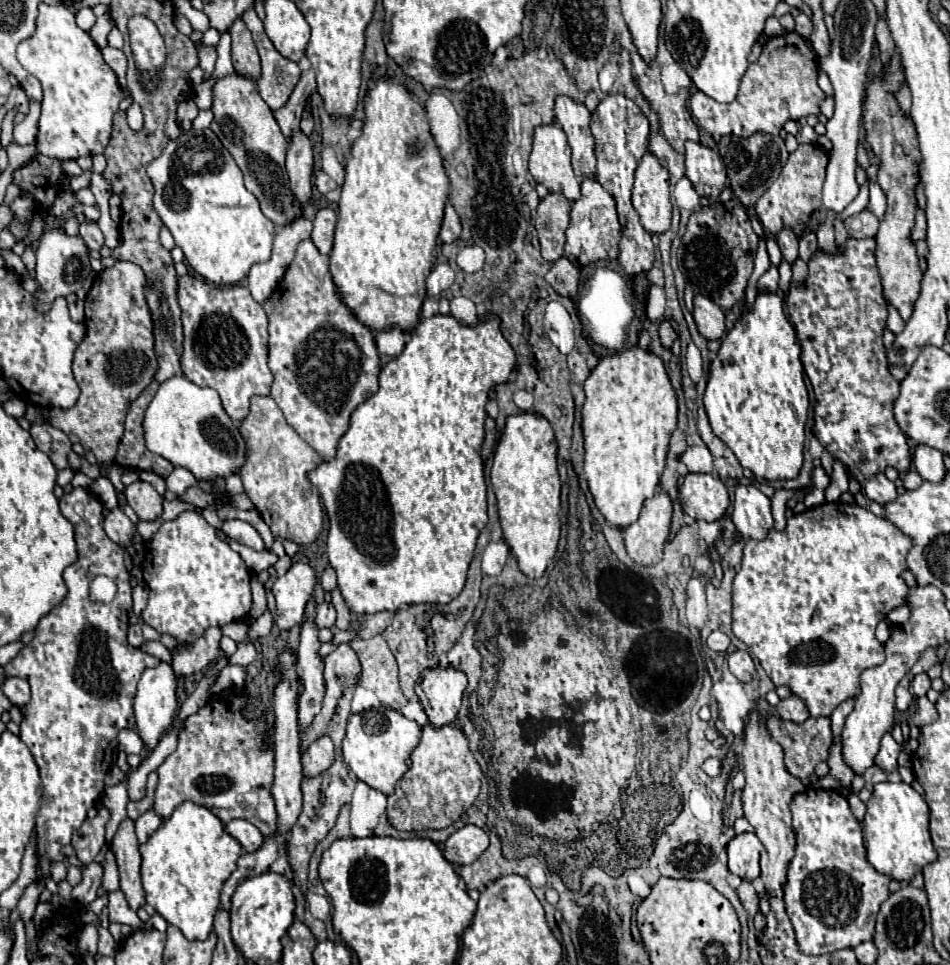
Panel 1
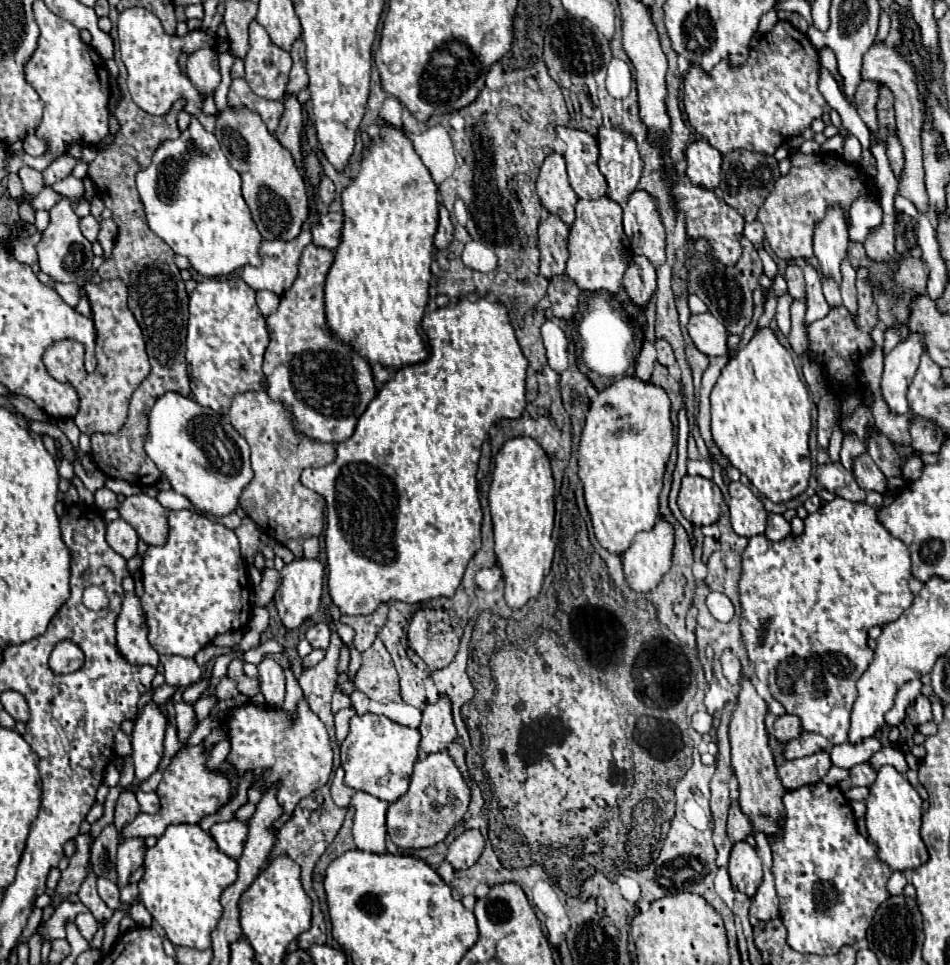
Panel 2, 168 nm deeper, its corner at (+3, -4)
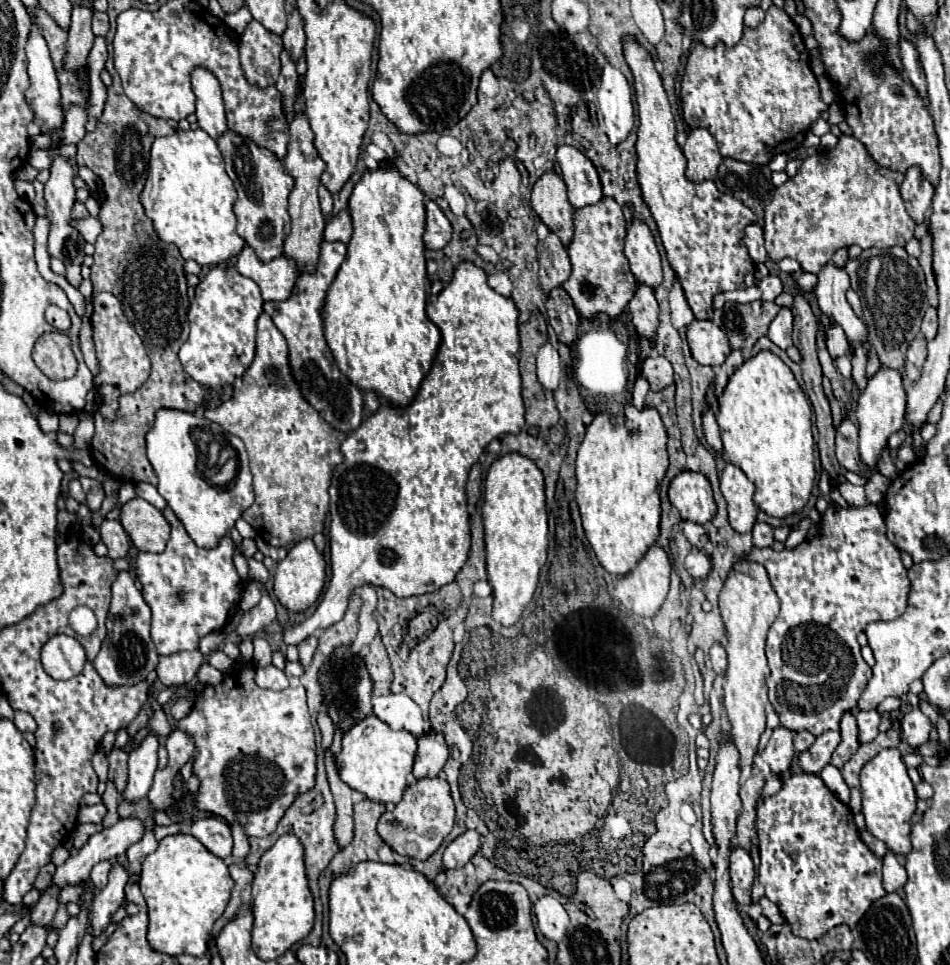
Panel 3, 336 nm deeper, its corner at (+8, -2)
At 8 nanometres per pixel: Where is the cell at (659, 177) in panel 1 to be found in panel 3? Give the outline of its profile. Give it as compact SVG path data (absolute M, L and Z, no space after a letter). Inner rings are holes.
M633 217L627 225L625 255L639 283L645 283L649 287L657 287L661 283L661 255L655 245L655 237L651 229L637 217Z

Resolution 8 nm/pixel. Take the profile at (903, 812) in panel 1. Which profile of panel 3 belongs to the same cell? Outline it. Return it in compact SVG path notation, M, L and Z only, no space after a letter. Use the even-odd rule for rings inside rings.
M883 749L865 763L861 769L861 793L867 829L883 841L889 851L907 855L911 851L911 815L917 809L917 795L899 749Z

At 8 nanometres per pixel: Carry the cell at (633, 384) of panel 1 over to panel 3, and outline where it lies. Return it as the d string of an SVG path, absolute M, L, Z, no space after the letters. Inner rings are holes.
M631 401L625 403L625 423L615 427L605 413L595 413L593 421L585 429L585 437L579 445L575 471L577 489L575 499L581 511L585 537L595 551L599 563L613 575L625 575L633 569L633 563L645 555L645 551L657 541L659 535L659 483L669 467L667 457L667 431L655 407L637 409Z

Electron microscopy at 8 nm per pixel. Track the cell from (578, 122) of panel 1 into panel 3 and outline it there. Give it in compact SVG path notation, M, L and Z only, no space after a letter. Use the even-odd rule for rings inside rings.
M573 145L557 147L557 161L563 171L563 179L567 185L569 203L577 207L593 205L603 197L601 179L587 155Z

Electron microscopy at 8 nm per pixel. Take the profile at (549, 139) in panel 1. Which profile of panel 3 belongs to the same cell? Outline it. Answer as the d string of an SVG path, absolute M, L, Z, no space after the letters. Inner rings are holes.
M547 171L539 177L531 191L531 207L539 219L569 245L573 239L573 207L567 199L565 181L555 171Z

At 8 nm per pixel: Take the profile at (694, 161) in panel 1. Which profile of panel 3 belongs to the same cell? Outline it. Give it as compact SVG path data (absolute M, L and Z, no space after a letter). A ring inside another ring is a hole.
M693 129L683 145L683 155L687 157L685 177L693 183L703 183L717 175L717 167L723 161L713 135L707 129Z

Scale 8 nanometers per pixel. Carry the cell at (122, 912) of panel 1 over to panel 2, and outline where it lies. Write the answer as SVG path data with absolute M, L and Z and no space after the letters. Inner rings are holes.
M98 877L98 895L102 897L102 901L110 907L110 909L120 909L124 907L120 903L120 891L116 887L114 881L106 879L106 877Z

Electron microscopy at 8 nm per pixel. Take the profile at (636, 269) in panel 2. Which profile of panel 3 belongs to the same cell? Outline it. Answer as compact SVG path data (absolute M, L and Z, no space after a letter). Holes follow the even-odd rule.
M639 283L637 291L633 295L633 299L629 301L629 313L633 317L633 325L635 329L653 339L655 329L657 329L657 317L659 317L659 305L655 301L653 289L649 285Z

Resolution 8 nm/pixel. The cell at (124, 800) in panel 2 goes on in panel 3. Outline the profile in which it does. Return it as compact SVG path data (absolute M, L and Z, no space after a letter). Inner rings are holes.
M113 749L109 755L109 781L115 783L119 795L123 795L127 787L127 753L121 749Z

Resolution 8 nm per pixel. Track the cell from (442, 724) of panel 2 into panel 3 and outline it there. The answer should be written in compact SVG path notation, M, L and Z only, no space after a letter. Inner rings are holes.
M429 731L425 735L419 737L419 749L415 755L415 765L413 765L413 775L421 777L421 775L437 775L447 757L449 757L449 749L445 745L443 733L439 731Z

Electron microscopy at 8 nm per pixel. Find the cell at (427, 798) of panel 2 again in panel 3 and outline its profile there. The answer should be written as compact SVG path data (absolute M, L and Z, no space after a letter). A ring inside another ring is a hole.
M421 777L411 783L403 799L395 805L393 811L385 811L377 823L377 833L381 839L399 855L413 859L427 859L433 851L439 849L443 839L451 833L455 825L455 803L451 797L449 783L441 777Z

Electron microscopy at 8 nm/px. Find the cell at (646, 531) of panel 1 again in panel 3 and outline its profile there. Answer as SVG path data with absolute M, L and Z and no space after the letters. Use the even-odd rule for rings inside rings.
M655 543L647 549L647 553L637 561L637 565L627 573L617 577L615 581L615 597L625 605L627 611L643 617L651 617L657 613L661 603L665 601L669 593L669 573L671 573L671 563L667 553Z

